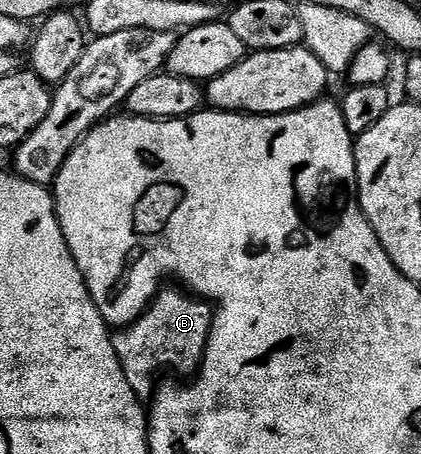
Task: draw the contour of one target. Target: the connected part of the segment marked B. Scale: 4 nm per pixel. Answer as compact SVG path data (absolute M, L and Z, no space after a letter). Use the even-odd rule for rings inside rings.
M165 287L153 298L138 321L132 321L113 333L115 355L119 355L123 375L127 375L127 384L142 403L152 402L160 373L170 369L173 373L196 374L200 370L213 326L214 312L210 302L180 288Z

